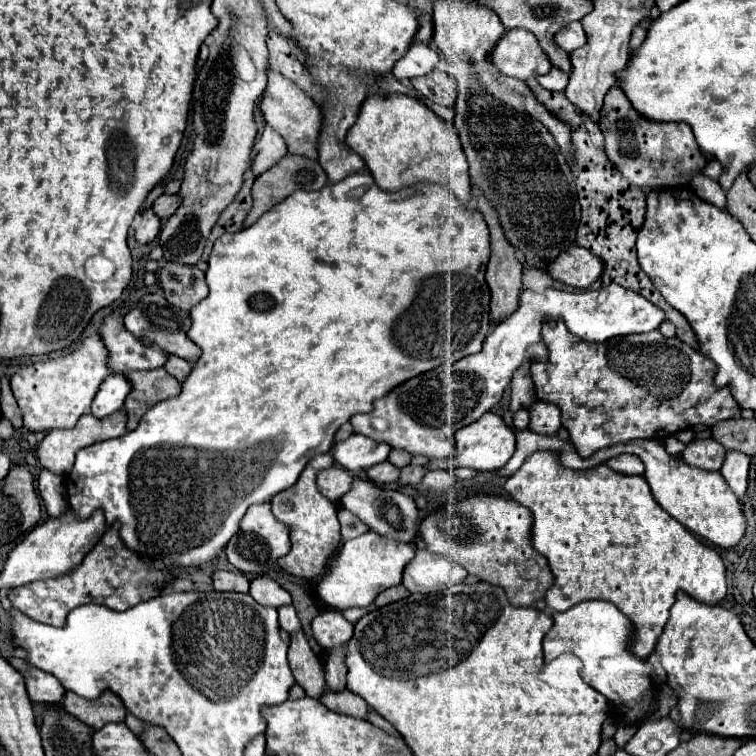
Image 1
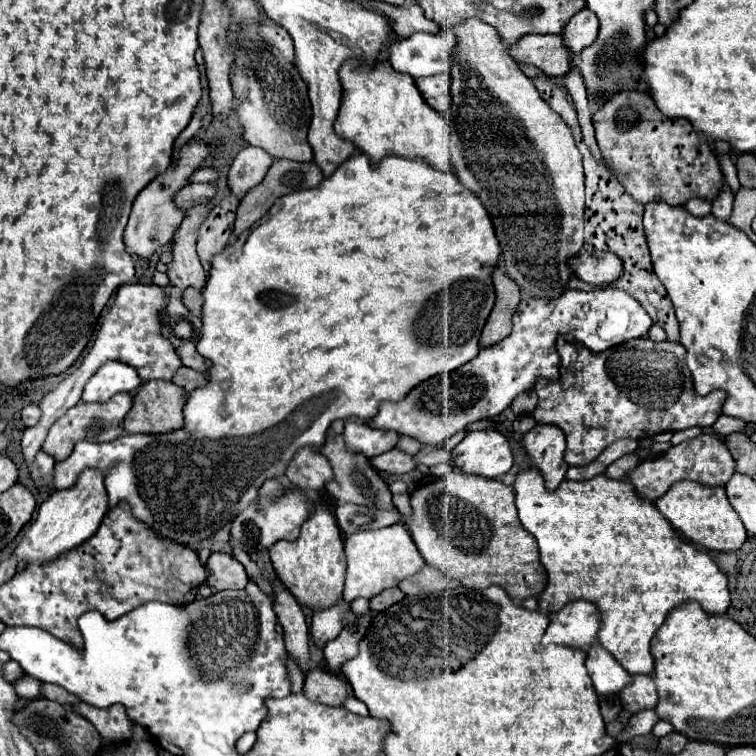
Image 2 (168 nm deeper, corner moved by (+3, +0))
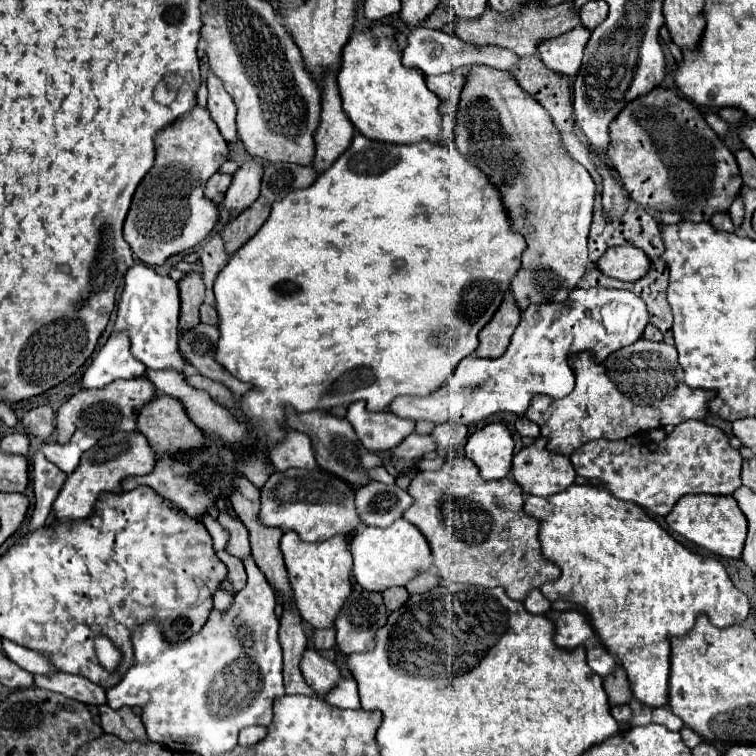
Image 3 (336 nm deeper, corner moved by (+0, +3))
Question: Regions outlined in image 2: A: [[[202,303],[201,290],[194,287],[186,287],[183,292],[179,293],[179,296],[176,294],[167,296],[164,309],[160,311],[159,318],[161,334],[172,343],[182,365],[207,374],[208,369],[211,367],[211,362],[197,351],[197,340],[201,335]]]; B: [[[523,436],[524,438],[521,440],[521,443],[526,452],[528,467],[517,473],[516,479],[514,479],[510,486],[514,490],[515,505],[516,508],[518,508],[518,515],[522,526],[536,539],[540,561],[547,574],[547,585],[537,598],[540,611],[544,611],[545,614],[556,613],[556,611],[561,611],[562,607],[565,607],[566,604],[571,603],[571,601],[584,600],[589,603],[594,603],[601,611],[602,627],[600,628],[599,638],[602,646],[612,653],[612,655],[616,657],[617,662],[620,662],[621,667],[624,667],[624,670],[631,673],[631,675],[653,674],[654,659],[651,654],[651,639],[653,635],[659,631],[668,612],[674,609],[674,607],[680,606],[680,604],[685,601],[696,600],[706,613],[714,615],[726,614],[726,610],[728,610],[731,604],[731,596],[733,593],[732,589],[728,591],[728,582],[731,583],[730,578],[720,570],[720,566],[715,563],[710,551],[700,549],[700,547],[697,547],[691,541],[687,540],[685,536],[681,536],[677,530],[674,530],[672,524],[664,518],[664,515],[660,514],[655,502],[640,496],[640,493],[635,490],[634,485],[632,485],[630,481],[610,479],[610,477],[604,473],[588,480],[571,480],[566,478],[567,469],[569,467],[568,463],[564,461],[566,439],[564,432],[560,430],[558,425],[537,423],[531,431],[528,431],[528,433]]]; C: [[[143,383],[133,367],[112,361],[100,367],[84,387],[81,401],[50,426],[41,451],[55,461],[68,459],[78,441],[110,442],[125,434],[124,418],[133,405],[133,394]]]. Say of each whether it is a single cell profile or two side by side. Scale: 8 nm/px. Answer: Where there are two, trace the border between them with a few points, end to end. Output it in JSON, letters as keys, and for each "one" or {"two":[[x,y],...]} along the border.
{"A":{"two":[[179,296],[182,305],[193,315],[200,317]]},"B":{"two":[[528,467],[534,466],[542,474],[544,485],[550,490],[556,488],[565,477]]},"C":{"two":[[132,394],[130,392],[118,393],[105,402],[89,403],[81,400]]}}

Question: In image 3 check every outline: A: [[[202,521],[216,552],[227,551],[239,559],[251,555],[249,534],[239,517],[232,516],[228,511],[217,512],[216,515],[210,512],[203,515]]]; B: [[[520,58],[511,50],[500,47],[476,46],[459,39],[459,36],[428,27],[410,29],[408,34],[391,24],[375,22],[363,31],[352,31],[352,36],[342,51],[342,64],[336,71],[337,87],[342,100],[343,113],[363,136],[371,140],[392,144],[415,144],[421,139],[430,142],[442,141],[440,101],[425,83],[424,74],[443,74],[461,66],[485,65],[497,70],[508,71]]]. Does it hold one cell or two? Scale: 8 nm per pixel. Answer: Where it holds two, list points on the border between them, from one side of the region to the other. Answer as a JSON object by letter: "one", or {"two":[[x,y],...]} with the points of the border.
{"A":{"two":[[216,515],[217,521],[229,534],[226,550]]},"B":{"two":[[408,34],[406,45],[401,51],[401,61],[407,67],[417,68],[423,74]]}}

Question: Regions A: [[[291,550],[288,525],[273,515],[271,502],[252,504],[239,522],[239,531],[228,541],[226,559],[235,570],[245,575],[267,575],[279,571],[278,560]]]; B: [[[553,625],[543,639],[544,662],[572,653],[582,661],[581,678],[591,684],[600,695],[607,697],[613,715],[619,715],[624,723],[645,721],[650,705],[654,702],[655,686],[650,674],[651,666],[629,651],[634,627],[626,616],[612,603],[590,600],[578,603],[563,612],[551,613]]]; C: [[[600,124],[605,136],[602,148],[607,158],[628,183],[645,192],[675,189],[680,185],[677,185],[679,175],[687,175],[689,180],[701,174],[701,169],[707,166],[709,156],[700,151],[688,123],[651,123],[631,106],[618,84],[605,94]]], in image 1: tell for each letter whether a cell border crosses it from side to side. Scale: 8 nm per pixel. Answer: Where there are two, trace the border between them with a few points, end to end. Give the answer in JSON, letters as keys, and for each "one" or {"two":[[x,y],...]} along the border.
{"A":"one","B":"one","C":"one"}

